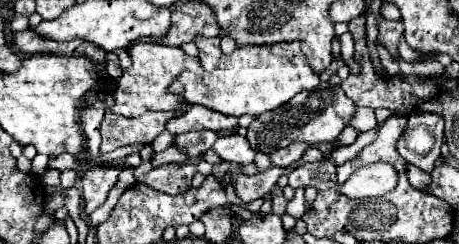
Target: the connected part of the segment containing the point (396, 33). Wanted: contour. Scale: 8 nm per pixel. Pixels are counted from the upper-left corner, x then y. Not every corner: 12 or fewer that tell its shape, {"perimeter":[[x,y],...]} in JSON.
{"perimeter":[[402,19],[382,21],[378,41],[396,61],[404,33]]}

